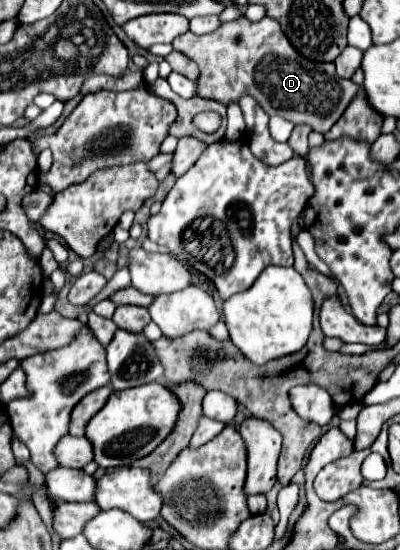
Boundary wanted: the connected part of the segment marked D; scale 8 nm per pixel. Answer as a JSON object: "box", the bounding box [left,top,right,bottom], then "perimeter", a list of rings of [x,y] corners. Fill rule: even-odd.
{"box":[172,17,358,133],"perimeter":[[[238,17],[206,35],[186,31],[172,47],[200,65],[200,97],[228,105],[230,101],[240,101],[242,95],[252,95],[268,115],[280,115],[294,125],[306,123],[318,133],[330,131],[358,93],[356,83],[336,75],[334,63],[314,63],[296,53],[278,21],[270,17],[258,23]]]}

